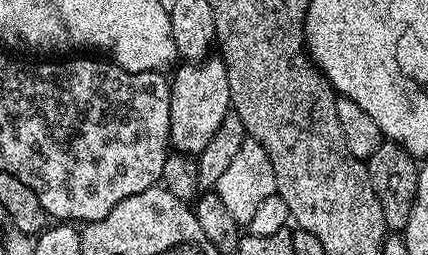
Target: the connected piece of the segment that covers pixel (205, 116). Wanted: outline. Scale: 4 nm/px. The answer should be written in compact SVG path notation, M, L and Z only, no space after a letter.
M210 56L199 62L178 65L172 71L169 91L171 92L169 145L178 154L198 156L213 139L215 132L219 131L223 118L231 113L225 61L220 56Z

